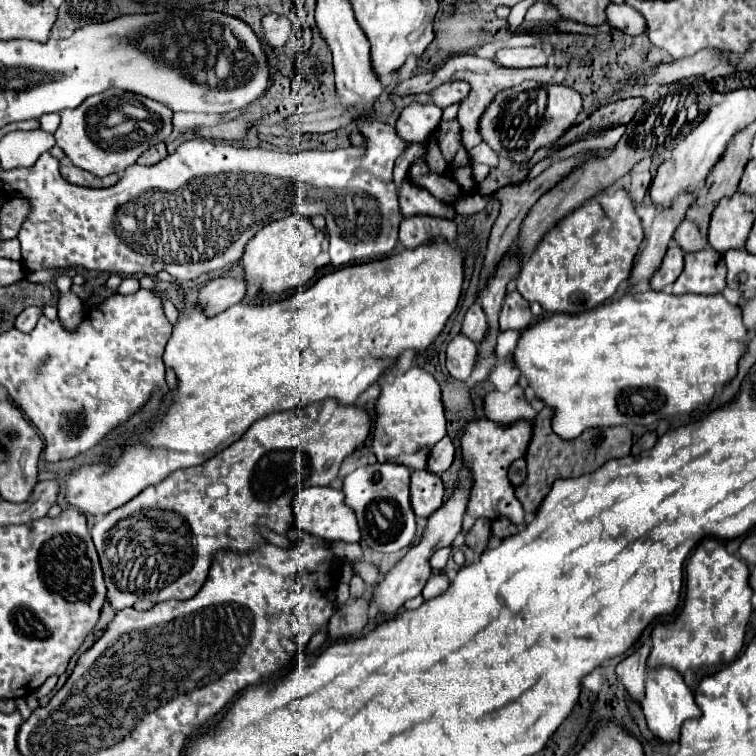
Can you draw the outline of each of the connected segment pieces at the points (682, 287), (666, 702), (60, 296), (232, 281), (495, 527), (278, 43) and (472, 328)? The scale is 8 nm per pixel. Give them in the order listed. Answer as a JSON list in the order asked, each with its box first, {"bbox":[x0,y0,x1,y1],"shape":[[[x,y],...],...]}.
[{"bbox":[671,246,727,296],"shape":[[[707,246],[699,252],[685,254],[685,268],[681,276],[673,282],[671,292],[677,296],[687,292],[707,294],[707,296],[715,292],[723,292],[725,276],[727,276],[727,268],[723,256],[715,252],[711,246]]]},{"bbox":[641,666,701,742],"shape":[[[667,666],[663,668],[655,668],[655,670],[649,670],[647,674],[647,684],[645,684],[645,696],[641,700],[641,706],[643,706],[643,712],[645,712],[645,718],[647,718],[647,724],[649,724],[649,730],[659,736],[661,740],[665,742],[673,742],[677,740],[679,736],[679,728],[685,720],[691,720],[691,718],[699,718],[701,716],[701,710],[699,706],[695,704],[695,698],[693,698],[693,692],[689,690],[689,686],[683,682],[683,676]]]},{"bbox":[55,274,85,328],"shape":[[[63,274],[55,278],[55,286],[57,286],[57,310],[59,310],[59,320],[65,328],[77,328],[77,324],[83,320],[85,310],[83,310],[83,302],[71,292],[72,279]]]},{"bbox":[197,278,247,314],"shape":[[[215,278],[199,290],[197,304],[203,306],[207,314],[219,314],[223,308],[229,308],[241,302],[247,294],[245,280],[239,278]]]},{"bbox":[491,518,519,540],"shape":[[[497,518],[491,524],[491,534],[495,536],[495,540],[503,540],[507,536],[513,536],[513,534],[517,534],[517,530],[519,528],[511,520],[507,520],[507,518]]]},{"bbox":[261,14,291,48],"shape":[[[267,14],[261,18],[261,26],[263,26],[263,40],[271,48],[281,48],[291,36],[291,22],[285,16]]]},{"bbox":[461,302,487,344],"shape":[[[475,302],[465,312],[463,326],[461,326],[461,334],[465,334],[467,338],[471,338],[475,344],[479,344],[479,340],[483,340],[485,332],[487,332],[487,318],[483,316],[481,304]]]}]

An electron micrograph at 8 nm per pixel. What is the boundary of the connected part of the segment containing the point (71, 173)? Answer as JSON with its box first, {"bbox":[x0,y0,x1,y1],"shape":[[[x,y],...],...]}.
{"bbox":[61,164,119,188],"shape":[[[63,164],[61,166],[61,176],[67,182],[71,182],[75,186],[85,186],[85,188],[109,188],[119,180],[119,176],[105,176],[105,178],[91,176],[89,172],[83,172],[81,168],[75,168],[73,164]]]}

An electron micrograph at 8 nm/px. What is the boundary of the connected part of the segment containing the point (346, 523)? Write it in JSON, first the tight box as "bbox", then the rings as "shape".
{"bbox":[293,488,359,542],"shape":[[[305,488],[293,498],[293,514],[297,528],[309,536],[317,536],[323,540],[343,540],[343,542],[359,542],[359,526],[355,520],[355,512],[343,504],[343,492],[335,488]]]}

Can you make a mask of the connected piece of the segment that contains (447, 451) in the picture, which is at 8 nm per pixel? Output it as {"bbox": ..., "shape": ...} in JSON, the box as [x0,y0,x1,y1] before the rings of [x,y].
{"bbox":[427,436,455,474],"shape":[[[443,436],[431,450],[427,456],[427,470],[433,474],[441,474],[445,472],[451,462],[453,462],[453,454],[455,454],[455,446],[451,442],[449,436]]]}

